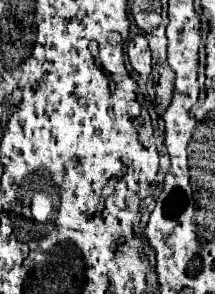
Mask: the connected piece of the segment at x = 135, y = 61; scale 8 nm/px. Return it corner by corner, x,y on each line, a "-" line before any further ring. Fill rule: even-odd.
134,36
126,44
126,54
130,60
130,66
138,70
140,76
148,76
152,66
150,66
150,48
146,36

